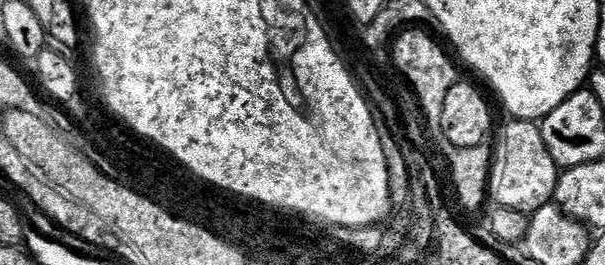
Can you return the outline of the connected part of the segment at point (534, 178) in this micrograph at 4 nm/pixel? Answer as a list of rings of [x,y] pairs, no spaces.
[[[511,118],[509,122],[503,125],[498,140],[492,143],[488,195],[491,200],[495,199],[494,203],[499,207],[531,216],[536,209],[552,202],[560,168],[556,161],[552,161],[548,145],[544,145],[542,128],[537,122],[516,118]]]

